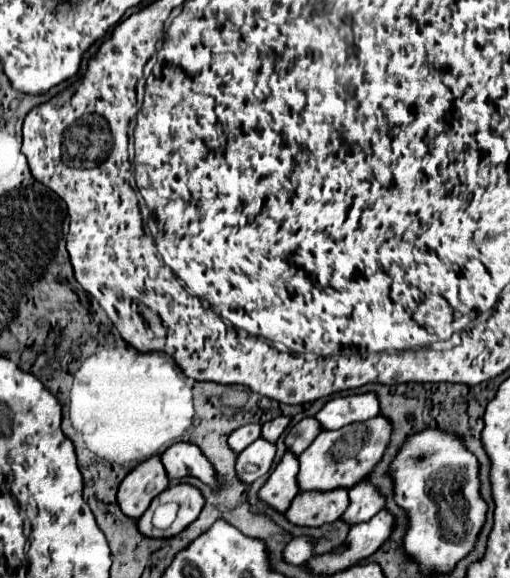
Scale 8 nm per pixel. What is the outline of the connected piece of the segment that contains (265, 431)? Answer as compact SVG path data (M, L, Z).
M276 417L276 419L268 421L268 423L262 425L262 433L260 433L260 437L266 439L266 441L272 441L272 443L274 443L274 441L282 435L282 431L288 427L288 423L290 423L290 417Z

